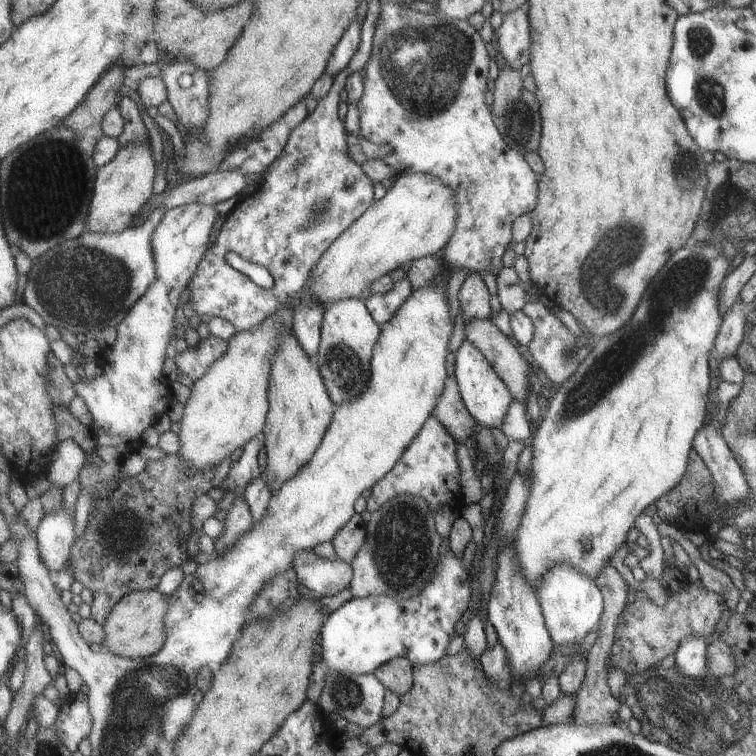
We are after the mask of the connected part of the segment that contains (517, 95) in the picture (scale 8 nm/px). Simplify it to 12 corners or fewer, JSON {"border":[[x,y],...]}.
{"border":[[519,70],[491,84],[493,122],[521,154],[537,152],[541,114]]}

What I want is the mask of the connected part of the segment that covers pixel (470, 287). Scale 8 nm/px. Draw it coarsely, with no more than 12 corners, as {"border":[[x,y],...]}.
{"border":[[479,272],[459,288],[463,320],[491,318],[491,296]]}

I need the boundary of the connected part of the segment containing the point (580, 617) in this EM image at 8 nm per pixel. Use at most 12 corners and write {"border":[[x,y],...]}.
{"border":[[551,566],[537,596],[553,644],[573,644],[603,614],[591,576]]}

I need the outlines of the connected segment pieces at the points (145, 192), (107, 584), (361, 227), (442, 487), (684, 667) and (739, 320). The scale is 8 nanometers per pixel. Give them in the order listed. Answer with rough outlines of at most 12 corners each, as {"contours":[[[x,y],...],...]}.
{"contours":[[[149,136],[99,168],[89,232],[117,234],[153,198]],[[163,456],[101,496],[65,568],[105,622],[191,560],[215,470]],[[429,174],[395,184],[321,258],[327,302],[369,296],[399,264],[437,258],[457,196]],[[429,416],[369,496],[461,500],[455,438]],[[685,638],[675,670],[687,678],[709,672],[709,640]],[[737,298],[723,316],[717,350],[731,358],[745,340],[747,308]]]}

